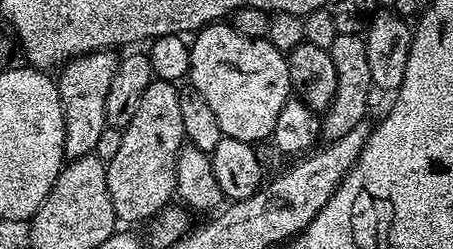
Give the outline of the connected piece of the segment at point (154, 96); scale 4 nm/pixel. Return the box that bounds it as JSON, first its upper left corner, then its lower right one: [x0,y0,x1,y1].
[106,82,186,223]

